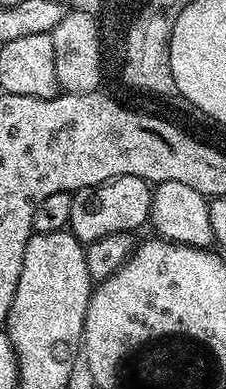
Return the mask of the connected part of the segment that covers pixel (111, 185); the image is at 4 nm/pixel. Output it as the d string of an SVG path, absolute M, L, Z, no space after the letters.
M117 177L72 194L73 213L69 230L86 245L97 241L97 237L109 237L109 233L122 231L138 232L138 227L147 227L151 218L152 184L141 177Z

